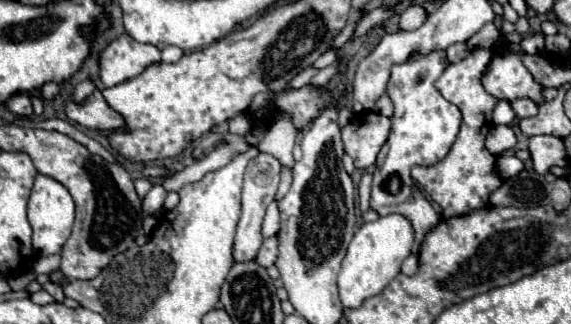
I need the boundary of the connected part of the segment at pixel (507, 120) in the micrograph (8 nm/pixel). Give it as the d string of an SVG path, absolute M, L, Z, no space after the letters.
M499 101L493 111L493 123L495 125L511 125L515 121L515 111L507 101Z

